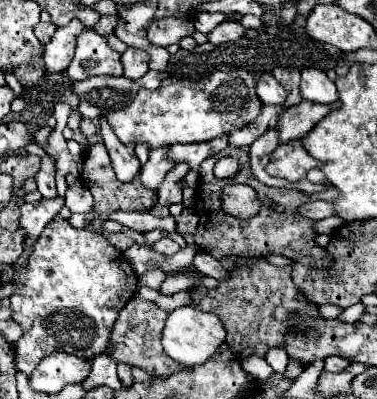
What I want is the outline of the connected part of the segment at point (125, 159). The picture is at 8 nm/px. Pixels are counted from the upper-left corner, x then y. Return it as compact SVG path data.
M104 115L98 117L98 127L100 127L100 137L104 141L104 147L108 149L108 155L112 159L112 167L116 171L116 177L124 183L128 179L134 179L134 175L140 171L140 161L134 155L134 145L120 143L120 139L116 139L116 135Z

